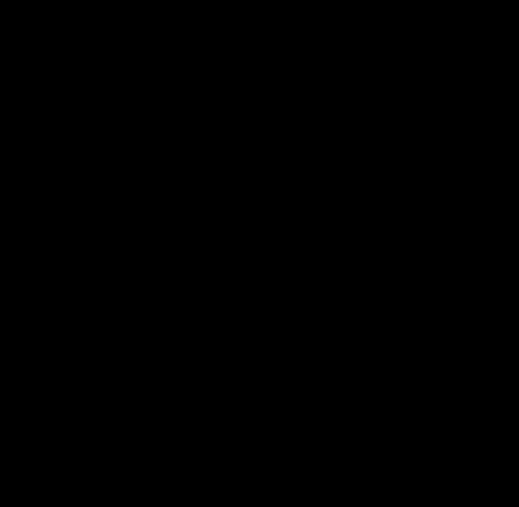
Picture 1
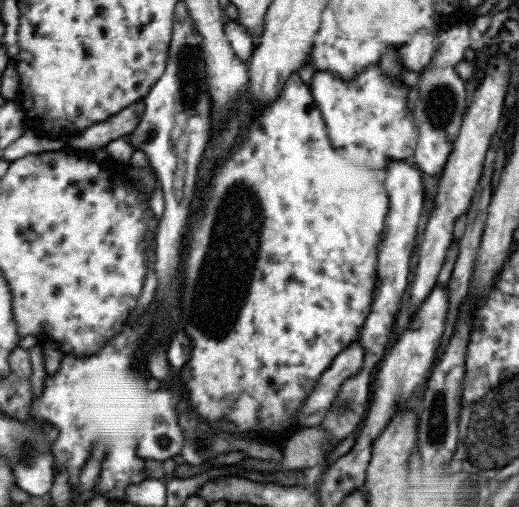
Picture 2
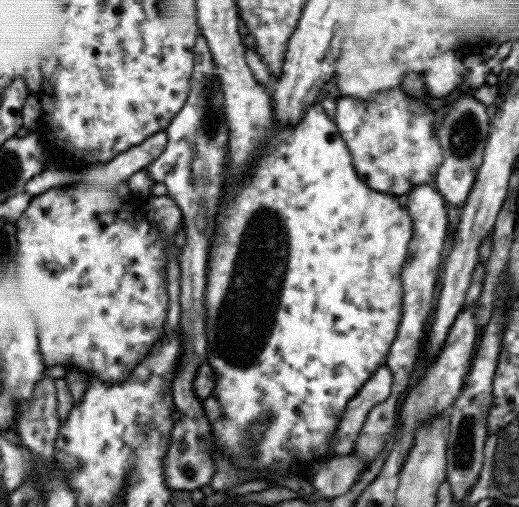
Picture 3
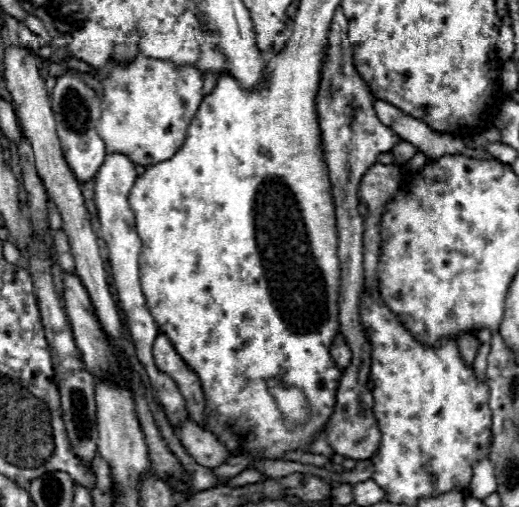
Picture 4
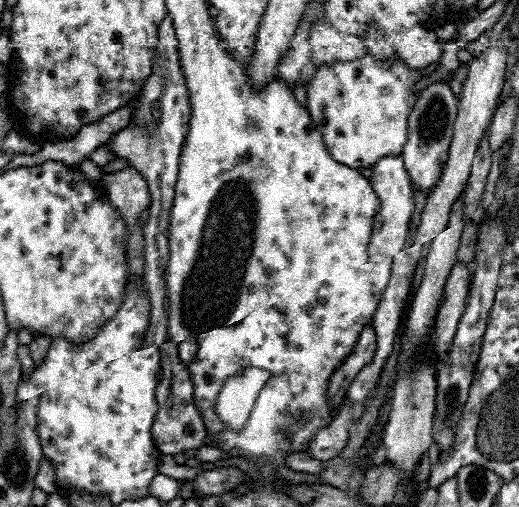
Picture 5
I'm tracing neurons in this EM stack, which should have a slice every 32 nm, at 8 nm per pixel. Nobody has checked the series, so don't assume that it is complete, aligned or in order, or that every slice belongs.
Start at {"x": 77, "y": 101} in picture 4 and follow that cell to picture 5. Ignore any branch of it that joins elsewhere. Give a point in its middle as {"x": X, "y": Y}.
{"x": 432, "y": 119}

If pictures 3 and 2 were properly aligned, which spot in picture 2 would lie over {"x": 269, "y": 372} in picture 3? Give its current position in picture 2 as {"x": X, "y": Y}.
{"x": 243, "y": 342}

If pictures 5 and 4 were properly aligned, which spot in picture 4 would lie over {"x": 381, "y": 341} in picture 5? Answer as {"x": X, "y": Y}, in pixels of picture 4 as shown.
{"x": 148, "y": 346}

